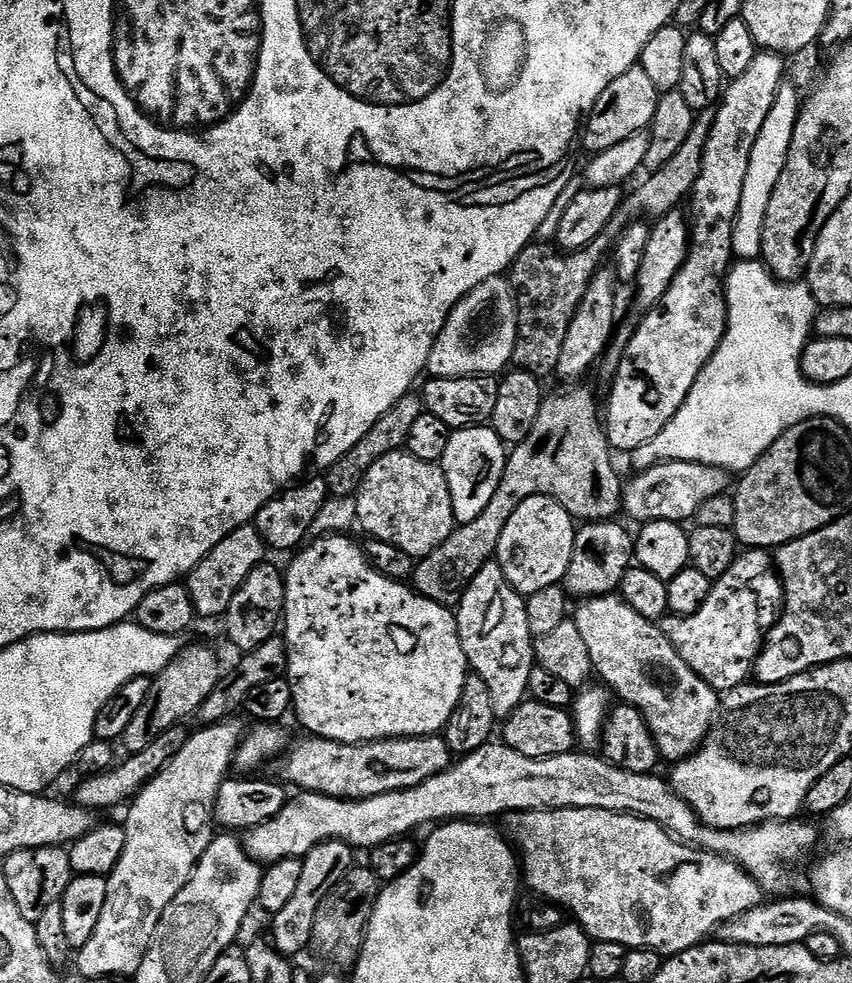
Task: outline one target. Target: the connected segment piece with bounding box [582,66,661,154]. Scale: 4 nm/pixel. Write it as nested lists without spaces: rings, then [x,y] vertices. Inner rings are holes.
[[[639,66],[626,70],[622,78],[614,78],[606,90],[598,98],[592,111],[586,117],[582,128],[582,144],[589,148],[589,153],[595,154],[602,150],[610,150],[610,146],[618,146],[618,142],[626,142],[634,134],[645,131],[652,124],[654,110],[658,110],[661,93],[657,92],[646,70]]]

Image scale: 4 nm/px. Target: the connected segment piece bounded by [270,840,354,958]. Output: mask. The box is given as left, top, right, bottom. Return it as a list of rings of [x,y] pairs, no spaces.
[[[327,840],[316,844],[314,850],[310,850],[310,854],[302,857],[304,861],[302,878],[298,881],[294,895],[290,897],[290,902],[283,910],[278,910],[271,917],[270,943],[272,947],[277,948],[280,953],[289,958],[296,958],[299,952],[307,953],[309,951],[318,906],[322,902],[322,898],[326,898],[326,894],[330,894],[330,890],[343,878],[348,869],[353,867],[352,856],[354,856],[354,850],[346,842]]]

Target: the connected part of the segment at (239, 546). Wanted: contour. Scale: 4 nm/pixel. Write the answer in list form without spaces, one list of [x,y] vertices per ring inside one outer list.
[[[255,523],[238,526],[238,530],[222,538],[222,542],[218,542],[218,546],[214,546],[214,550],[210,550],[210,554],[206,554],[206,558],[202,558],[202,562],[198,562],[198,566],[194,566],[194,570],[186,577],[190,602],[197,617],[205,616],[208,620],[215,616],[216,619],[223,617],[234,594],[238,594],[238,586],[246,582],[246,574],[250,574],[250,570],[254,570],[259,564],[265,563],[264,552],[266,553],[266,545],[262,534],[258,534]]]

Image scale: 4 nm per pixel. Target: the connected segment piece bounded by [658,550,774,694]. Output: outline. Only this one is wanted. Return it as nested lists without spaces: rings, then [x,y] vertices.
[[[745,551],[736,557],[734,566],[730,566],[724,577],[713,583],[710,598],[702,602],[702,610],[689,616],[669,614],[659,621],[658,626],[670,646],[678,650],[682,662],[686,662],[686,666],[690,666],[690,670],[694,670],[694,674],[698,674],[698,678],[706,681],[717,694],[732,691],[753,675],[762,647],[760,612],[751,590],[740,584],[740,580],[756,580],[773,564],[773,557],[767,551]]]

